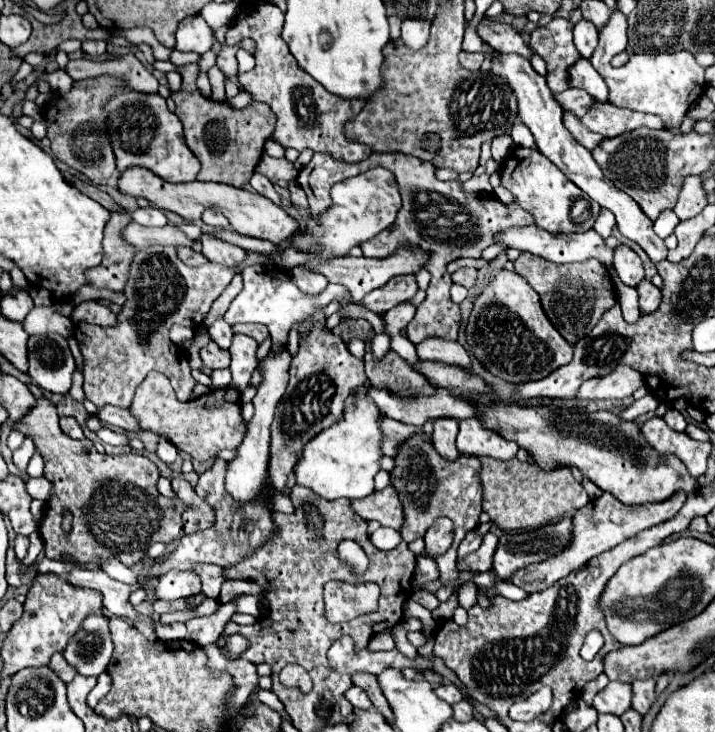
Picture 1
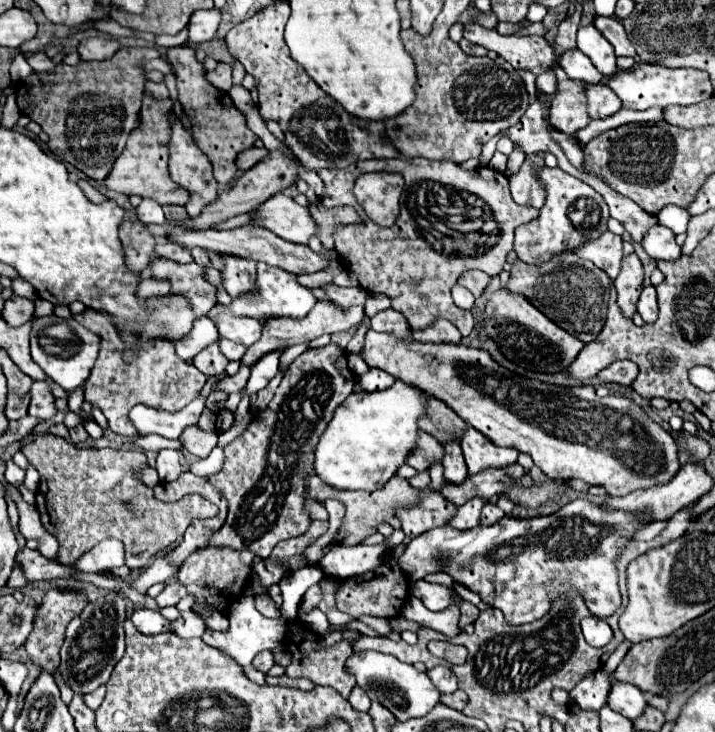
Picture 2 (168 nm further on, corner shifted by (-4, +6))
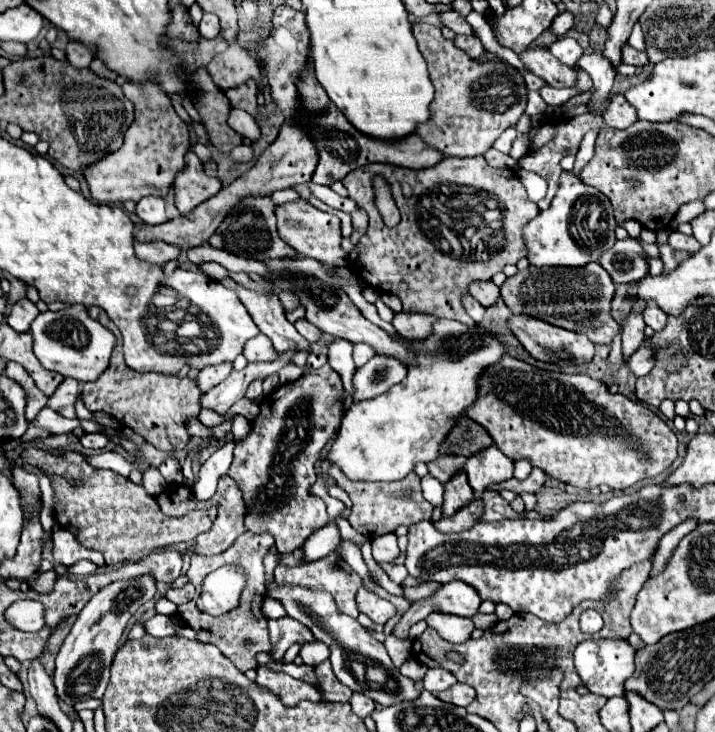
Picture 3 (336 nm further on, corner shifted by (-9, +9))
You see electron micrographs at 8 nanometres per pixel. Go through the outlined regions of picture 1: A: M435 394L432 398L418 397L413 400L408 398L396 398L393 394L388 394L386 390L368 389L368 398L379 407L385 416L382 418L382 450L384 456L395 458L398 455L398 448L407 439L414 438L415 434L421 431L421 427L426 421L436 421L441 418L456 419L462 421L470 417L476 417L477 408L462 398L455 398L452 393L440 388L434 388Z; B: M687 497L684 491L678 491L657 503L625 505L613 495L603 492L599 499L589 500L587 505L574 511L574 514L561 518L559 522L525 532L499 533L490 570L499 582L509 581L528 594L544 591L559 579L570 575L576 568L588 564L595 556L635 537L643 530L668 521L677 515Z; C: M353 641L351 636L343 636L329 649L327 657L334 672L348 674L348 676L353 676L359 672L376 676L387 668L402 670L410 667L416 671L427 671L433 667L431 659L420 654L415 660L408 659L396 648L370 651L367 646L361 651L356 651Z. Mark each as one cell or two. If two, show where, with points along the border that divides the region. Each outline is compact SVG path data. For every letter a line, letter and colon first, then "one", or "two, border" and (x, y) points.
A: two, border (385, 417), (416, 425), (420, 429)
B: two, border (571, 515), (569, 545), (554, 557), (517, 570), (510, 581)
C: one

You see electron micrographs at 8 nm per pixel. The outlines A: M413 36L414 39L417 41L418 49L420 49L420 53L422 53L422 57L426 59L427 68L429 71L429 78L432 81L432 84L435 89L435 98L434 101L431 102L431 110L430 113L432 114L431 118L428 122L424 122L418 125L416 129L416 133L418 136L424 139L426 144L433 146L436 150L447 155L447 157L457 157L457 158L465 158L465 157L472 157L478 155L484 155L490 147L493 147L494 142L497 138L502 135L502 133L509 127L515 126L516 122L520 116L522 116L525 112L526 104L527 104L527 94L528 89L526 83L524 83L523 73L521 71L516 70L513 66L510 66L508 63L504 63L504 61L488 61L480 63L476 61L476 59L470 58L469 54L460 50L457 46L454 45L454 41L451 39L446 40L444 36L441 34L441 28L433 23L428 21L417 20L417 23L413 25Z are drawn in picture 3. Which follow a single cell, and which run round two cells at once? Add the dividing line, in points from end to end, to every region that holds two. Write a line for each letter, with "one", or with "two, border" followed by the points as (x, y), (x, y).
A: one

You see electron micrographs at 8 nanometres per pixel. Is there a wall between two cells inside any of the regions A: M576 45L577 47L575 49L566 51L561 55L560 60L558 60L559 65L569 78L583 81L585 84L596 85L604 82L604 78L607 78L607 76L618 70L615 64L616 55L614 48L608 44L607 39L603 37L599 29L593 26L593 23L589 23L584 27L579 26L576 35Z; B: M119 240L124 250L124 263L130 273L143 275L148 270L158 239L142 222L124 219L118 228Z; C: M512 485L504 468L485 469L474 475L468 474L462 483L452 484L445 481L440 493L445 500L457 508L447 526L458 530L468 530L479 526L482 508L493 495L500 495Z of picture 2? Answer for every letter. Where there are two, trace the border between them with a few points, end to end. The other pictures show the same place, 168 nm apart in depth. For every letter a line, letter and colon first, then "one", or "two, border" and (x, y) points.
A: two, border (576, 48), (591, 61), (604, 77)
B: one
C: two, border (486, 501), (481, 497), (474, 496), (457, 508)

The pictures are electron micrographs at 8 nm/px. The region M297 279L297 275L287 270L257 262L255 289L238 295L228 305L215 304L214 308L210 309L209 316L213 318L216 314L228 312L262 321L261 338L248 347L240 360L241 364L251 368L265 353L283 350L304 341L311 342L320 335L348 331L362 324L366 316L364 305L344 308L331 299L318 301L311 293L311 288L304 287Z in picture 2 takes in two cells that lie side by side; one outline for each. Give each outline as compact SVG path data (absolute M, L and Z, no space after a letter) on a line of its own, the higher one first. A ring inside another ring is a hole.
M257 262L255 289L238 295L228 305L215 304L214 308L210 309L209 316L214 318L216 314L228 312L236 316L252 317L260 321L275 318L303 319L315 307L318 300L311 293L311 288L304 287L297 279L297 275L287 272L287 270Z
M321 299L303 319L275 318L264 320L262 321L261 338L251 345L251 347L248 347L240 363L251 368L265 353L283 350L298 343L304 343L304 341L311 342L311 340L317 339L320 335L348 331L354 327L358 328L362 324L361 322L365 316L364 305L344 308L331 299Z

